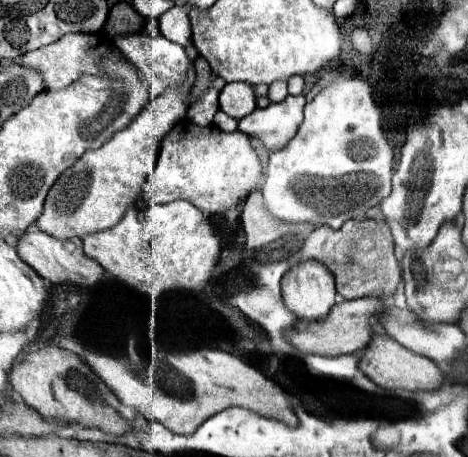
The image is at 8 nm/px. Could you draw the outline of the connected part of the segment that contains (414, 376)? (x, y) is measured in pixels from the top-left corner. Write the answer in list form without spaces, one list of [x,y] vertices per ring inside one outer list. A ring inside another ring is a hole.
[[[373,333],[373,343],[369,343],[369,347],[363,349],[359,369],[373,383],[377,383],[379,387],[383,387],[387,391],[395,391],[395,389],[429,391],[429,389],[437,389],[443,383],[443,375],[431,359],[421,357],[421,355],[405,349],[395,339],[391,339],[389,335],[383,335],[383,333]]]

